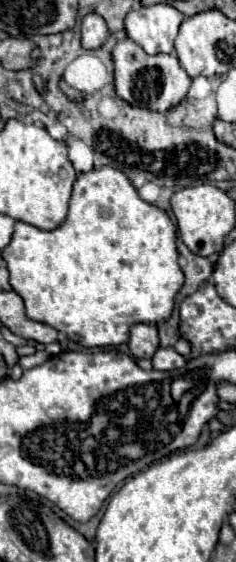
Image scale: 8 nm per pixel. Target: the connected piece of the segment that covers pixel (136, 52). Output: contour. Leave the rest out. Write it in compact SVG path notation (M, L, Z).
M124 38L116 42L112 50L112 62L114 62L114 88L118 98L128 102L130 106L144 106L148 110L166 112L174 104L188 98L188 90L192 84L192 78L186 74L186 70L180 66L178 58L172 54L146 54L138 44L134 44L130 38Z

